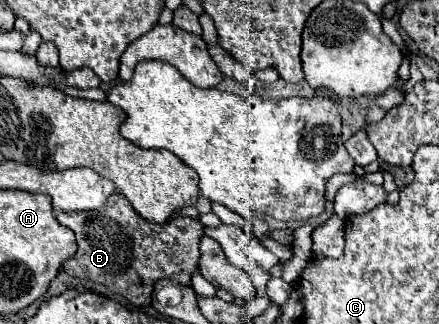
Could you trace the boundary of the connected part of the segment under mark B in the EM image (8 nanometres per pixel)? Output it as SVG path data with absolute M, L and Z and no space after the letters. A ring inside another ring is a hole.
M119 192L111 194L105 202L103 208L99 210L83 210L83 212L63 212L57 214L57 220L71 228L75 232L77 238L77 252L73 258L69 258L63 268L67 274L77 276L77 278L87 278L93 282L99 282L103 286L107 286L111 292L121 294L123 298L127 298L131 304L135 306L149 306L151 304L151 288L157 280L161 278L171 278L181 286L191 286L191 276L199 272L199 240L205 234L205 224L201 220L193 220L187 216L175 216L165 224L153 224L143 220L127 202L125 196L121 196ZM131 238L137 238L137 244L131 244Z

